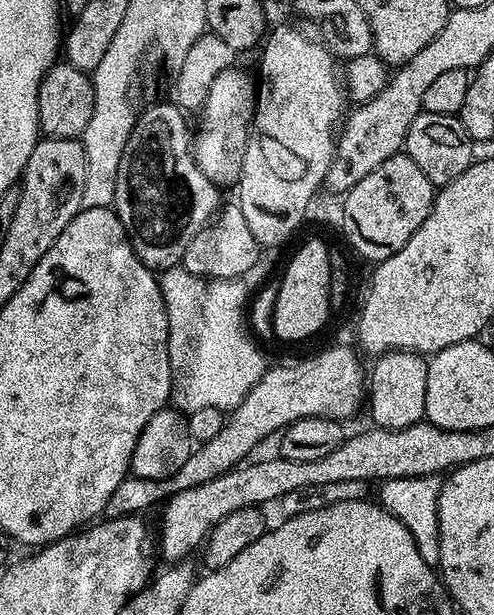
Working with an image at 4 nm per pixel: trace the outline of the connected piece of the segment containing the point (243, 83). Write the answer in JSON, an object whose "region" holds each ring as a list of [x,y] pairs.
{"region":[[[234,68],[224,70],[219,76],[215,76],[211,92],[207,94],[207,100],[199,111],[201,123],[195,126],[191,141],[197,167],[204,172],[207,180],[211,180],[218,188],[232,187],[241,174],[254,109],[254,75],[252,78],[247,71]]]}

